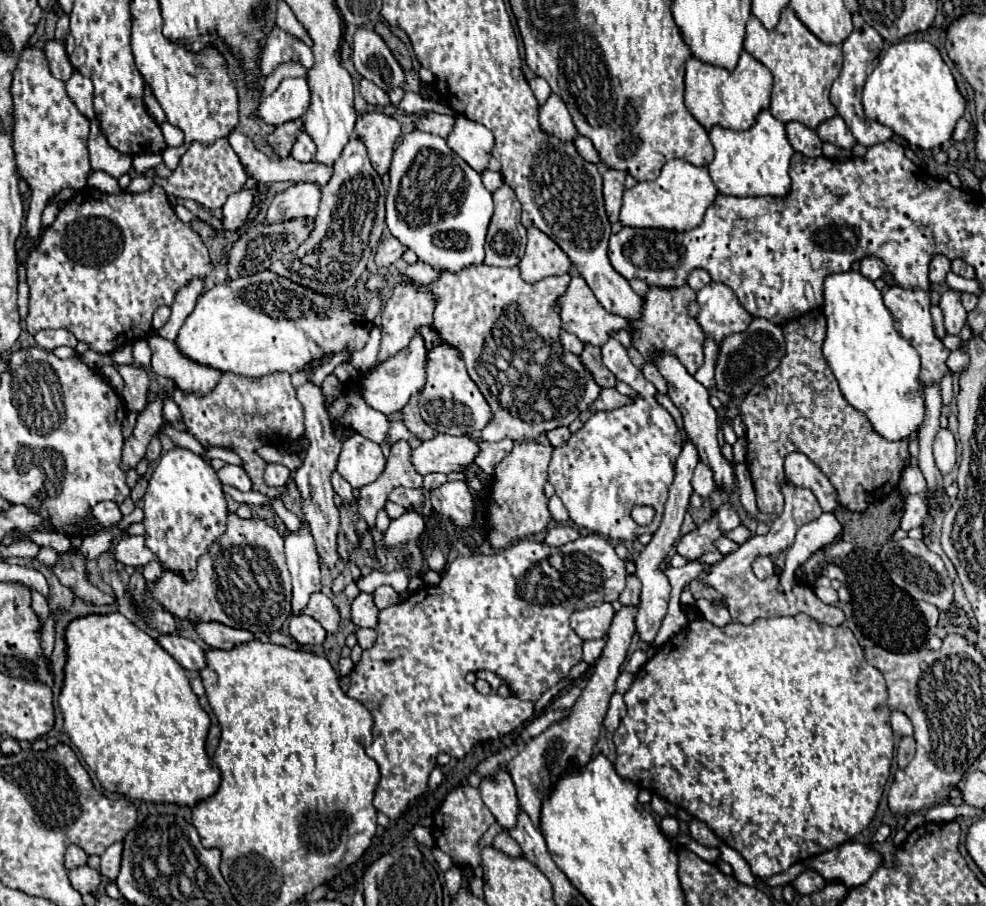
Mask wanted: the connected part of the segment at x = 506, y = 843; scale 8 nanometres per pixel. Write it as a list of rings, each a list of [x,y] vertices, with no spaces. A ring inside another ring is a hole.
[[[507,832],[497,834],[495,840],[493,840],[493,846],[495,846],[497,850],[501,850],[503,854],[507,854],[509,858],[519,858],[519,856],[521,856],[521,848],[519,848],[519,844],[517,844],[511,836],[507,836]]]

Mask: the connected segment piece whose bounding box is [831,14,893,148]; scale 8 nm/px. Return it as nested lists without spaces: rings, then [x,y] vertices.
[[[859,14],[853,16],[853,24],[855,24],[853,34],[841,46],[845,60],[843,60],[841,76],[831,86],[831,102],[837,108],[839,116],[847,122],[849,130],[857,138],[857,142],[869,148],[869,146],[875,146],[875,144],[881,144],[881,142],[887,142],[887,140],[893,138],[893,130],[887,128],[887,126],[883,126],[883,124],[879,124],[879,122],[875,122],[875,120],[869,120],[865,116],[863,104],[861,104],[863,84],[865,84],[867,76],[871,74],[871,68],[875,68],[875,64],[879,62],[879,56],[881,56],[881,50],[883,50],[883,38]]]

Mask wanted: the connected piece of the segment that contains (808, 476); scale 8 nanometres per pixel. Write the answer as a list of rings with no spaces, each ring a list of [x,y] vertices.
[[[801,452],[789,454],[785,460],[785,474],[793,486],[801,486],[813,492],[823,512],[835,512],[843,508],[837,500],[837,490],[833,488],[829,478],[805,454]]]

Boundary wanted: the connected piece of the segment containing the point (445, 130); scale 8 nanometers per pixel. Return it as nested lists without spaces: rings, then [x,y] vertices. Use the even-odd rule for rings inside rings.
[[[429,112],[427,116],[423,116],[417,122],[417,128],[425,130],[425,132],[431,132],[431,134],[437,134],[441,138],[447,138],[451,134],[451,130],[453,130],[453,124],[455,124],[455,120],[451,116]]]

